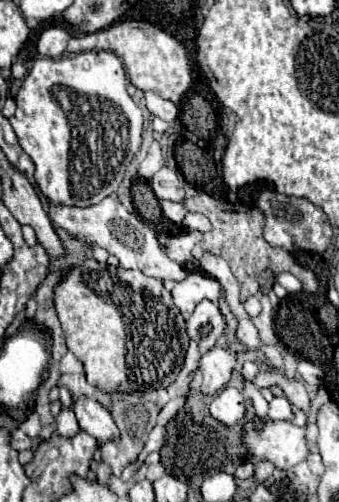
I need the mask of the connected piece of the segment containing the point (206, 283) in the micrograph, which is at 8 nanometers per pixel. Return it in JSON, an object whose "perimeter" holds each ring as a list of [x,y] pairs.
{"perimeter":[[[191,273],[183,283],[177,283],[171,291],[173,303],[183,315],[191,315],[197,303],[201,303],[203,299],[217,303],[221,293],[223,293],[221,283],[201,273]]]}

